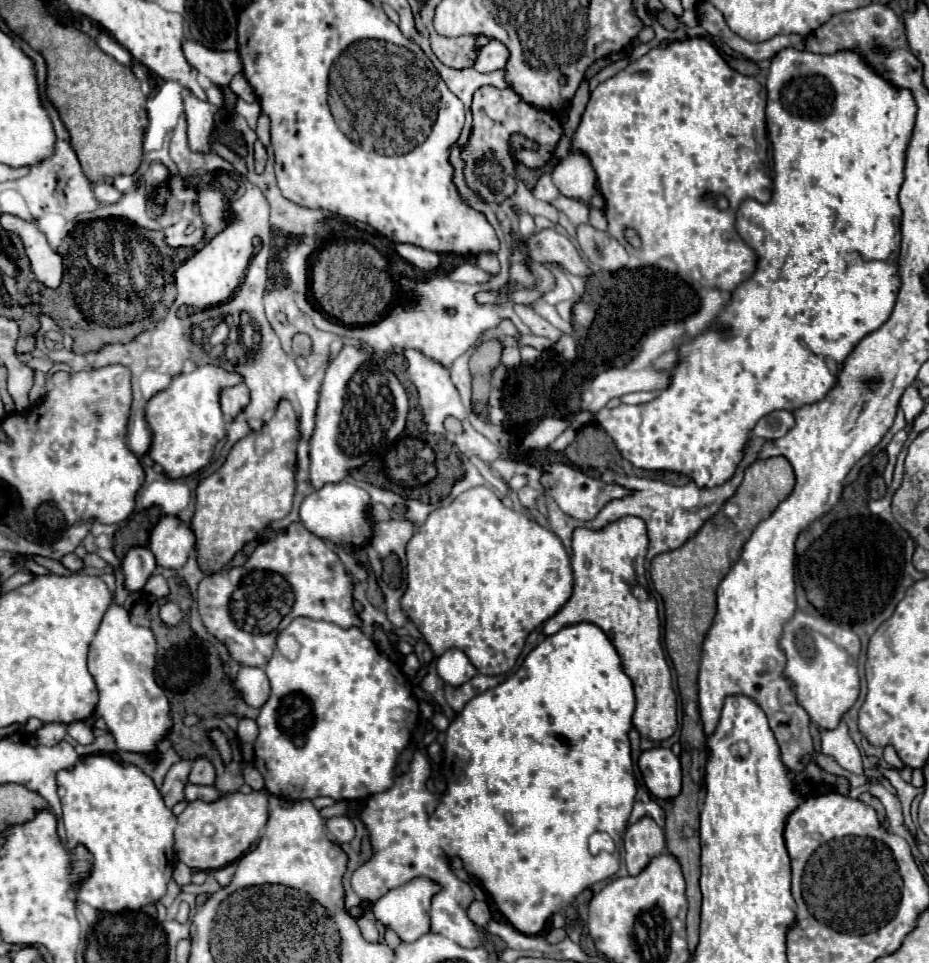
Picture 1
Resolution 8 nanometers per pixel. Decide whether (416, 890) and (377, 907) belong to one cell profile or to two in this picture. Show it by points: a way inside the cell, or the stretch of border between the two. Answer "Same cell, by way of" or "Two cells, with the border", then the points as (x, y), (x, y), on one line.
Same cell, by way of (400, 904)

